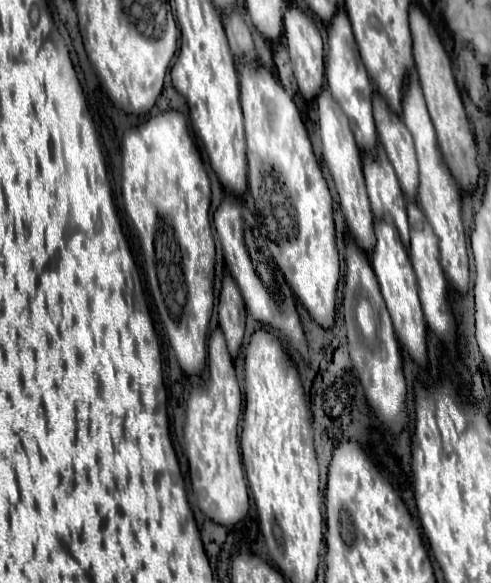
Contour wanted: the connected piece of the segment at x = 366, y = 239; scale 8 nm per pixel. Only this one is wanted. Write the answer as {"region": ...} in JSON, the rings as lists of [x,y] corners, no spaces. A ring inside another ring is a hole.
{"region":[[[322,89],[322,93],[318,95],[316,101],[318,101],[318,115],[320,115],[318,123],[320,123],[320,135],[322,135],[322,159],[324,159],[326,167],[330,169],[330,175],[334,179],[336,191],[340,195],[342,213],[346,217],[346,225],[348,225],[352,237],[356,239],[356,243],[364,251],[370,251],[374,247],[374,231],[372,231],[374,215],[372,215],[372,209],[370,209],[370,199],[368,199],[366,183],[364,183],[364,175],[362,175],[360,149],[354,141],[354,133],[350,129],[346,113],[336,103],[332,93],[328,89]]]}

